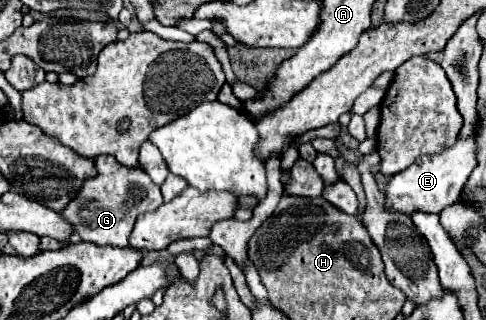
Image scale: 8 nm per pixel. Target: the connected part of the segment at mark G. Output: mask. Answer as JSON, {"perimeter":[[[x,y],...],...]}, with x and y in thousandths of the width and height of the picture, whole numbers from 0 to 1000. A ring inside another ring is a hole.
{"perimeter":[[[202,484],[193,491],[193,509],[202,522],[202,547],[169,572],[169,597],[160,597],[160,609],[123,659],[123,672],[148,697],[148,716],[169,741],[169,753],[259,772],[284,672],[321,659],[337,634],[329,584],[313,572],[313,559],[288,522],[259,522],[230,484]]]}

